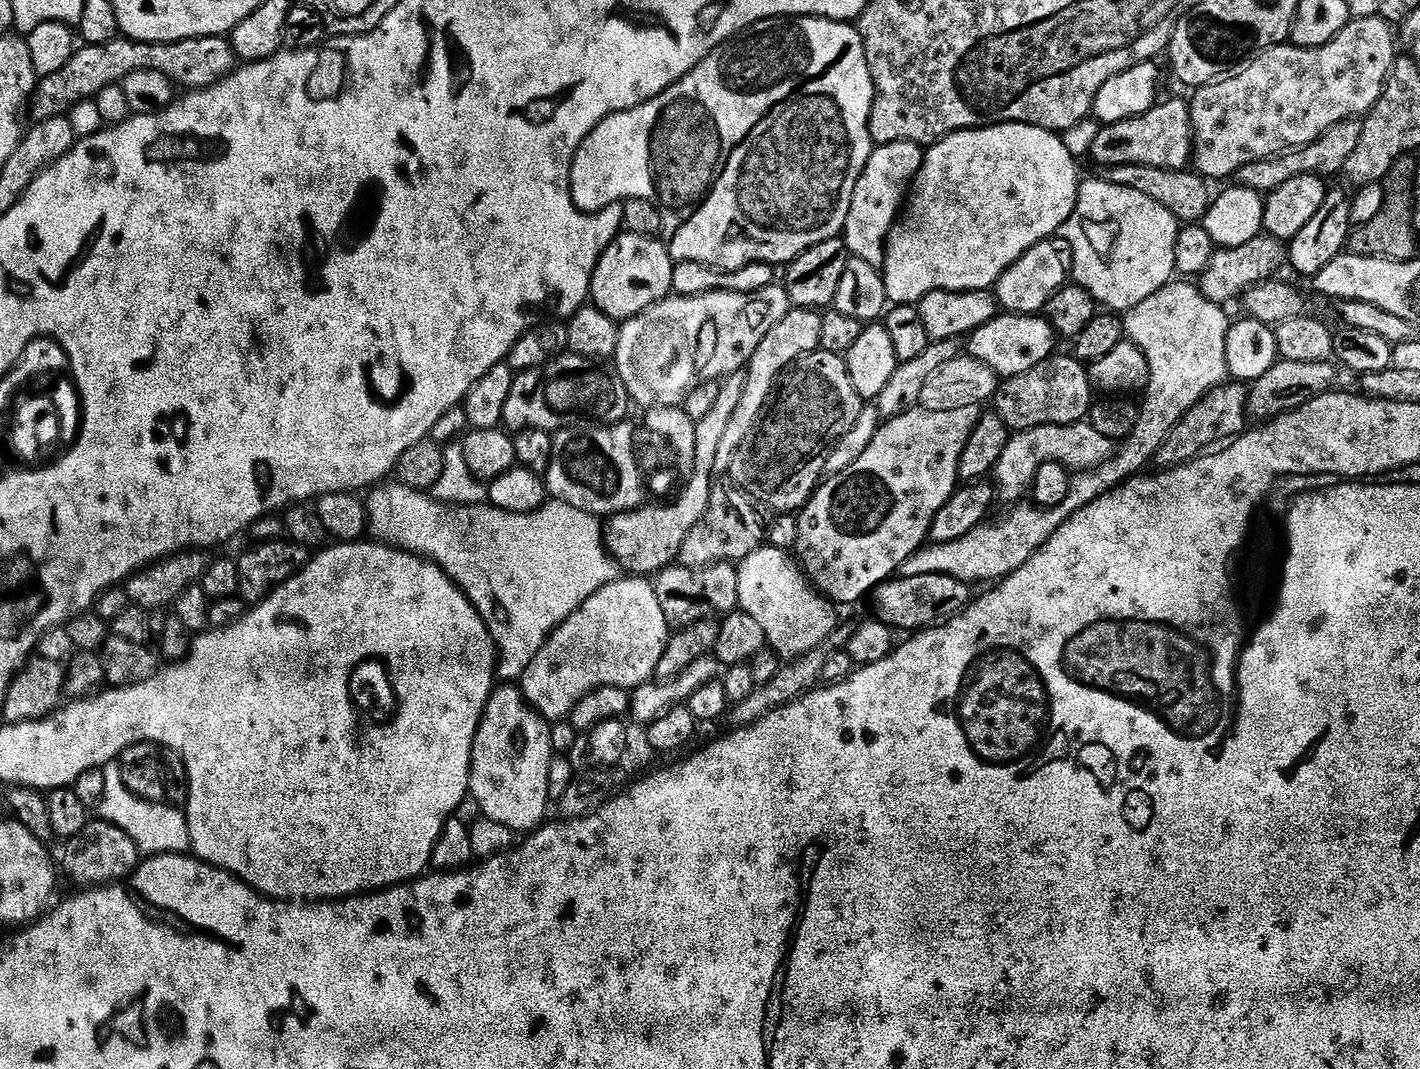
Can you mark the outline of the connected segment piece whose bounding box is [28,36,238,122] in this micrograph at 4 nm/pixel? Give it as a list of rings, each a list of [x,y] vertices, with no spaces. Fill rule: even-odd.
[[[203,36],[201,40],[183,40],[181,44],[154,44],[154,45],[136,45],[132,42],[120,42],[124,44],[115,44],[109,42],[107,44],[88,44],[71,53],[68,61],[58,70],[54,70],[54,74],[43,77],[39,81],[40,85],[32,92],[32,101],[28,104],[28,112],[33,116],[33,121],[43,122],[68,114],[76,103],[83,100],[91,100],[95,98],[100,91],[106,87],[114,87],[124,81],[130,74],[144,74],[159,78],[161,81],[173,84],[176,88],[184,88],[180,90],[199,90],[209,88],[210,85],[216,84],[222,77],[228,75],[237,67],[238,57],[235,47],[227,39],[219,36]]]

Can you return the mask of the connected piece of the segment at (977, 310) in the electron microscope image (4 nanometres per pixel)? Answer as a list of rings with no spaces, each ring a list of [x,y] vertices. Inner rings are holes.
[[[948,292],[922,298],[916,308],[896,306],[891,311],[888,320],[886,319],[886,327],[892,336],[892,351],[897,361],[903,362],[910,358],[918,358],[918,354],[928,349],[930,341],[952,342],[957,339],[955,336],[967,337],[986,322],[996,319],[998,305],[988,294]],[[916,311],[918,311],[921,325],[915,322],[918,318]],[[925,334],[929,337],[926,338]]]

